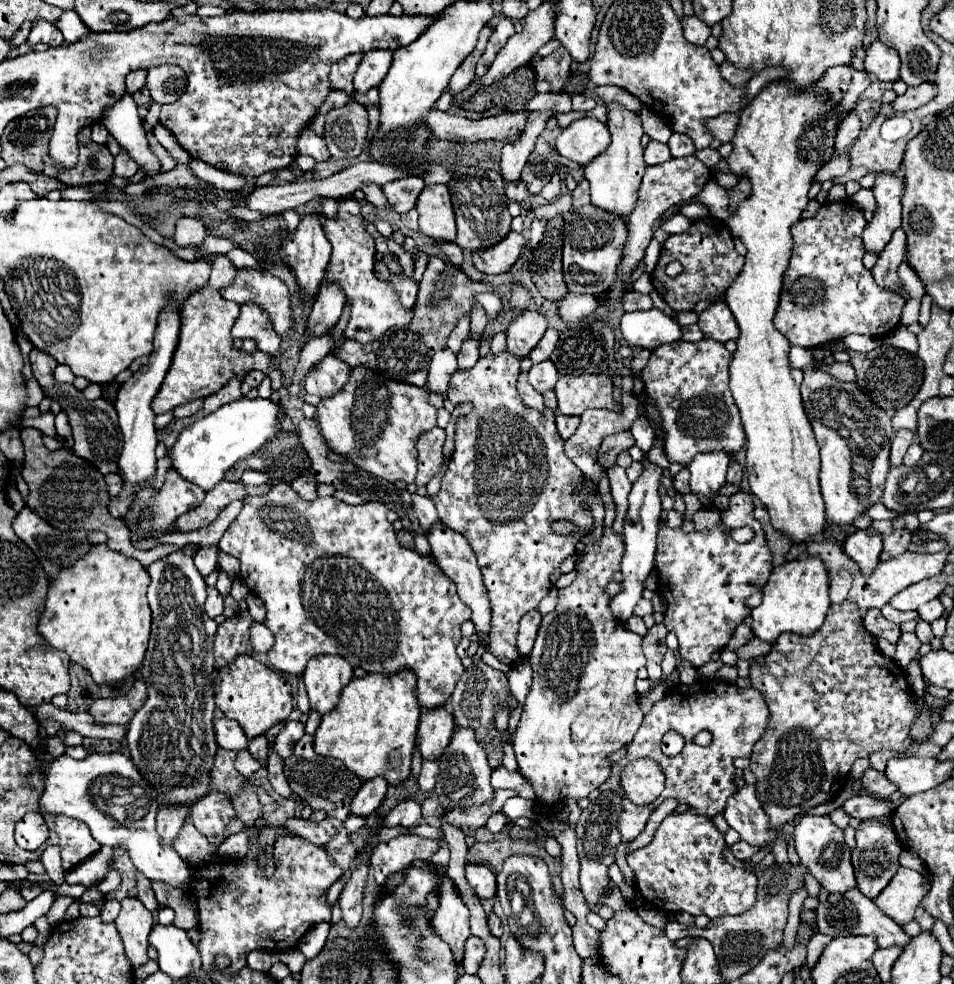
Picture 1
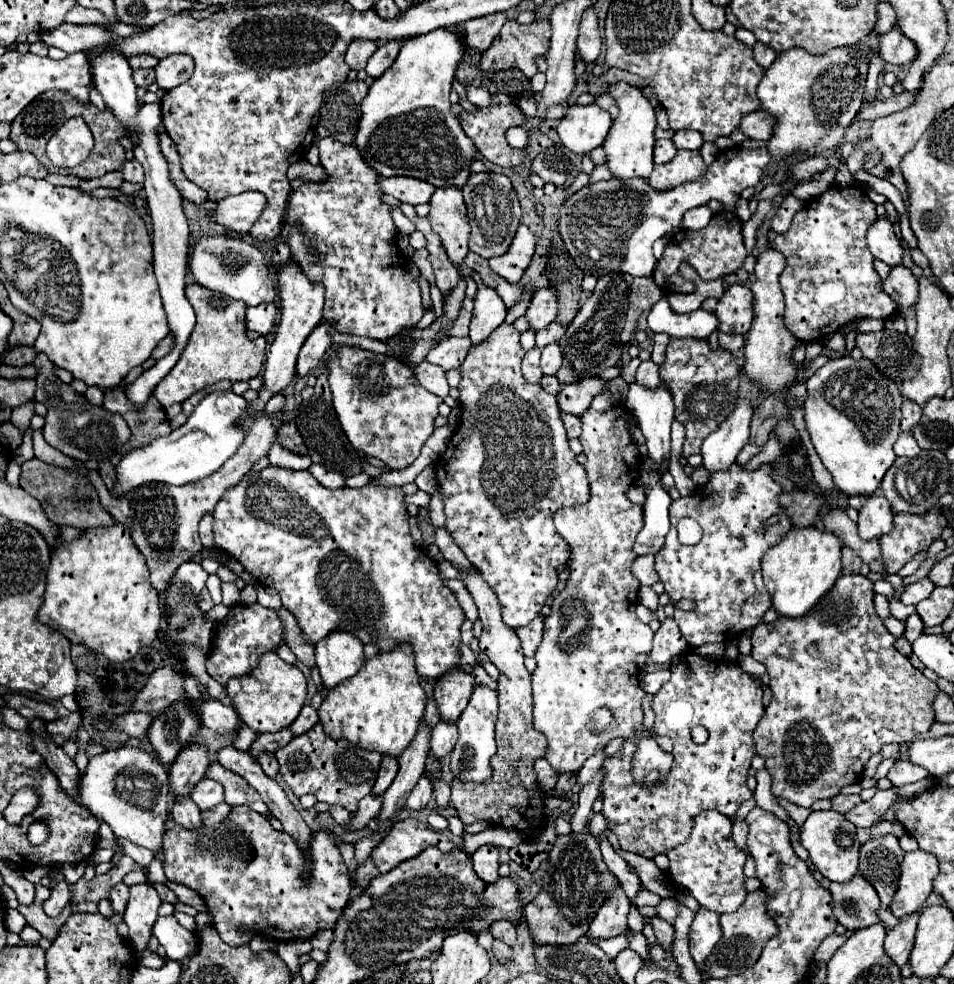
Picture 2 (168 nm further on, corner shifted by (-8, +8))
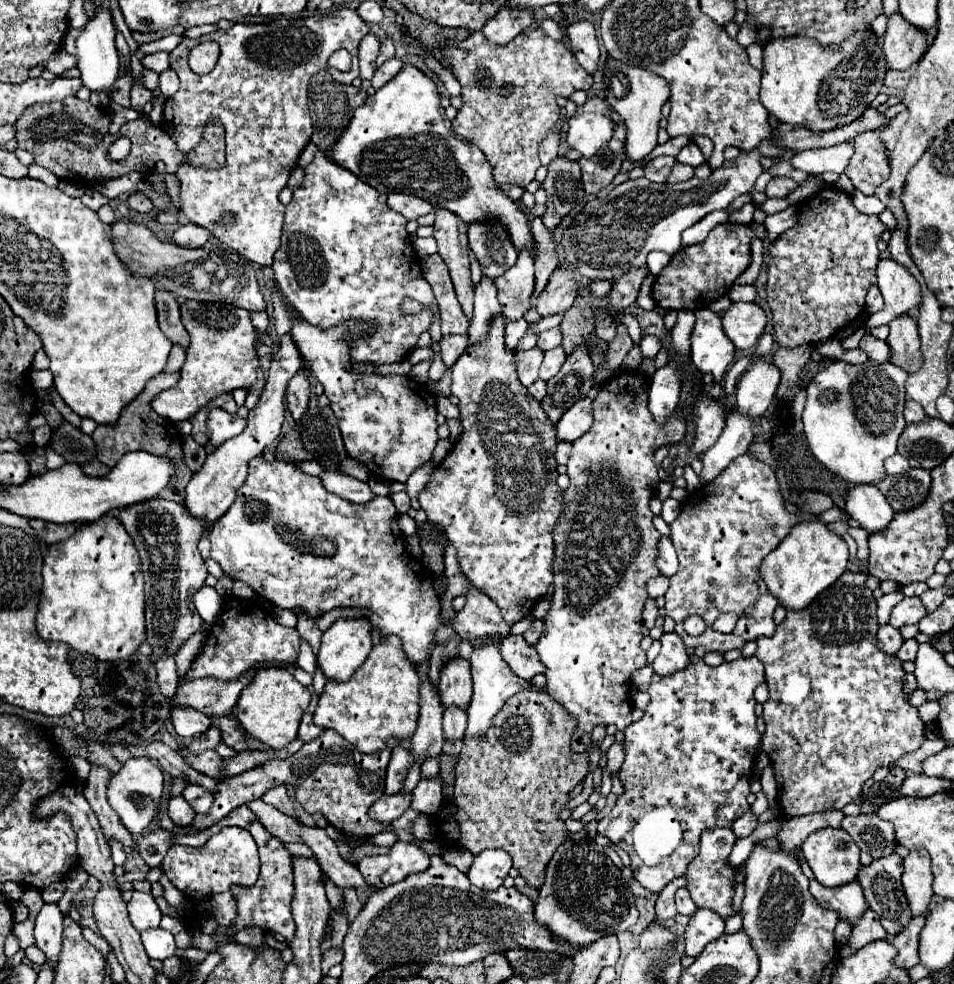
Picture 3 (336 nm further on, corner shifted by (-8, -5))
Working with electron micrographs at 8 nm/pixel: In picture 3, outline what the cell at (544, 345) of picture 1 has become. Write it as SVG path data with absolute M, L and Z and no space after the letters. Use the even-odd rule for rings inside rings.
M556 327L556 329L550 329L550 331L540 333L540 337L538 337L538 347L540 347L542 351L548 351L548 349L552 349L552 347L558 347L560 341L562 341L562 333L560 333L560 329Z

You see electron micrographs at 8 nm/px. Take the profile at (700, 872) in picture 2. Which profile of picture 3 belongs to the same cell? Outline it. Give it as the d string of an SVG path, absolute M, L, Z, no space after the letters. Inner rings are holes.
M714 827L714 829L706 829L702 833L700 839L700 855L696 857L696 861L692 861L692 865L688 867L686 879L688 879L688 891L696 903L696 907L706 907L716 911L722 919L732 915L732 879L734 879L734 867L730 867L726 863L732 847L736 843L736 835L732 833L730 827Z

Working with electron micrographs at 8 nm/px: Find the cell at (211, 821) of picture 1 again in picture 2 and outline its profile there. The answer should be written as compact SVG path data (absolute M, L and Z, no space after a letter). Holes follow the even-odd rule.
M204 778L194 790L192 790L192 796L190 796L196 806L200 810L210 810L214 806L218 806L220 802L224 802L224 786L218 784L216 780L210 780L210 778Z

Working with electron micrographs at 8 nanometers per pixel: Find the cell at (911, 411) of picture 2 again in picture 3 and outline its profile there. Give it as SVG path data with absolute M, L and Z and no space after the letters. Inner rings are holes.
M906 401L906 409L904 409L904 419L906 419L906 423L916 423L916 421L922 421L926 417L926 413L924 413L924 409L922 409L922 405L920 403L916 403L916 401Z

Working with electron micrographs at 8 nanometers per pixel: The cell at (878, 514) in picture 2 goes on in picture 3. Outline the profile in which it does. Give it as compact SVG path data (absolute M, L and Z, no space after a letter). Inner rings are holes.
M854 485L846 497L846 513L860 523L868 533L886 529L894 509L876 485Z

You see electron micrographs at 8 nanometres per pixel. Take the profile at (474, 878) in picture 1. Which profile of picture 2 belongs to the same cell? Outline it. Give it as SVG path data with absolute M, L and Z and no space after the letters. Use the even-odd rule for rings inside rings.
M492 844L480 846L474 854L472 854L472 864L474 864L474 872L484 880L484 882L496 882L498 876L498 850Z

